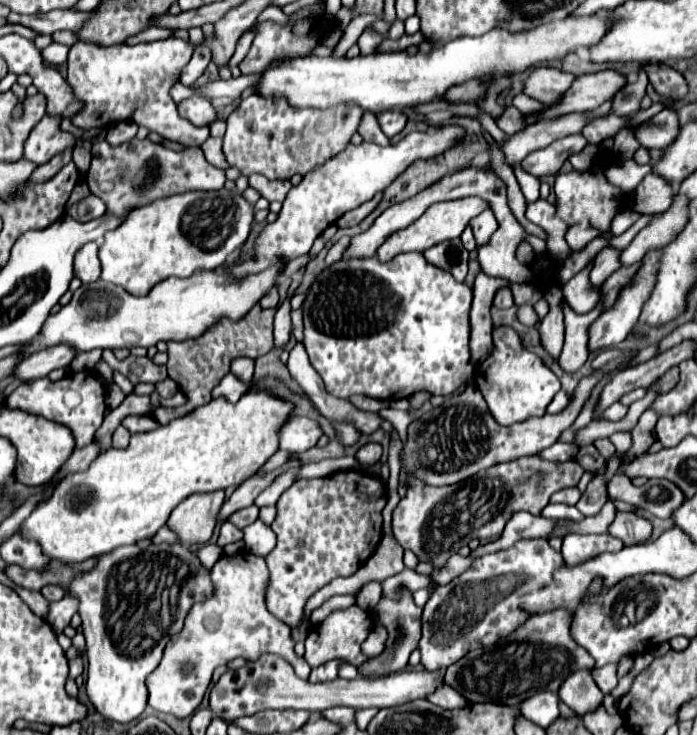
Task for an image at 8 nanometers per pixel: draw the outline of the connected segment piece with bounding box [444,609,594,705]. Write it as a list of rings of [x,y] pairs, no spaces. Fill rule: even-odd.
[[[568,609],[534,617],[510,637],[500,639],[496,645],[474,649],[464,659],[450,665],[444,681],[470,703],[496,701],[502,705],[518,705],[522,699],[528,699],[538,691],[558,693],[568,675],[578,669],[594,667],[594,659],[588,655],[588,651],[572,639],[570,625],[572,613]]]

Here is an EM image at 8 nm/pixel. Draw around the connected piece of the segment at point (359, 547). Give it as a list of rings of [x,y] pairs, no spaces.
[[[348,469],[338,471],[320,479],[304,479],[290,485],[276,503],[276,519],[270,525],[278,537],[276,549],[266,557],[268,571],[274,579],[268,579],[266,591],[266,607],[274,617],[284,621],[288,627],[296,629],[304,623],[304,607],[306,601],[324,585],[328,585],[336,577],[348,577],[356,573],[376,551],[382,539],[382,509],[388,503],[388,487],[386,483],[364,471]]]

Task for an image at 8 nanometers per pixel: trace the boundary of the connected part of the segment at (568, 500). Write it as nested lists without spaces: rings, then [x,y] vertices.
[[[568,487],[568,489],[562,489],[562,491],[554,493],[554,495],[550,497],[550,503],[564,503],[574,506],[581,496],[582,492],[578,489],[578,487]]]

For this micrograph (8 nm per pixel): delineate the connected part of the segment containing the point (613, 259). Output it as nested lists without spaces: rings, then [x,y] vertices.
[[[604,247],[604,249],[596,255],[594,267],[592,267],[592,271],[590,271],[590,281],[592,281],[594,287],[600,287],[608,275],[612,275],[616,269],[622,267],[622,263],[620,263],[620,253],[622,253],[622,251],[614,249],[614,247]]]

